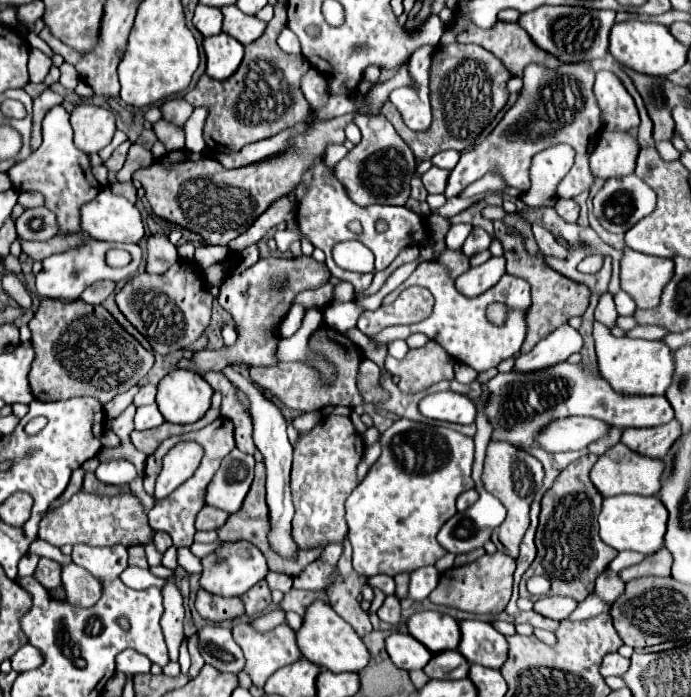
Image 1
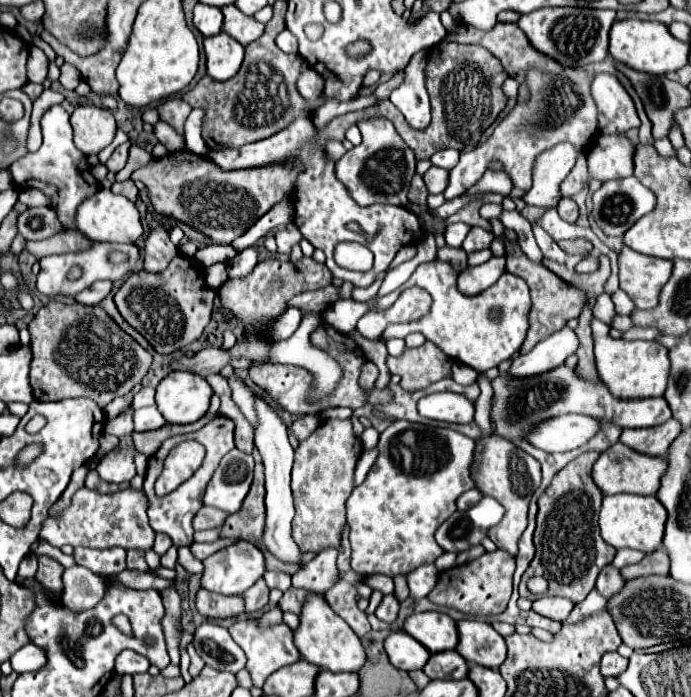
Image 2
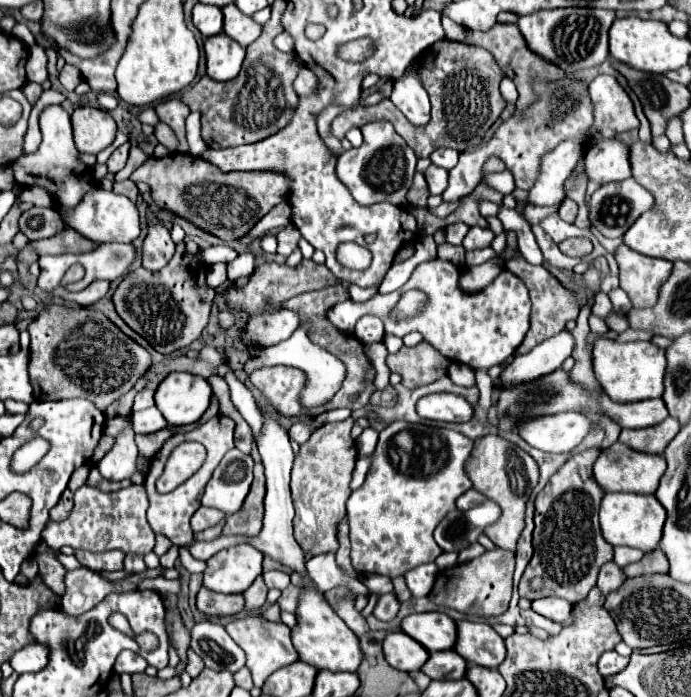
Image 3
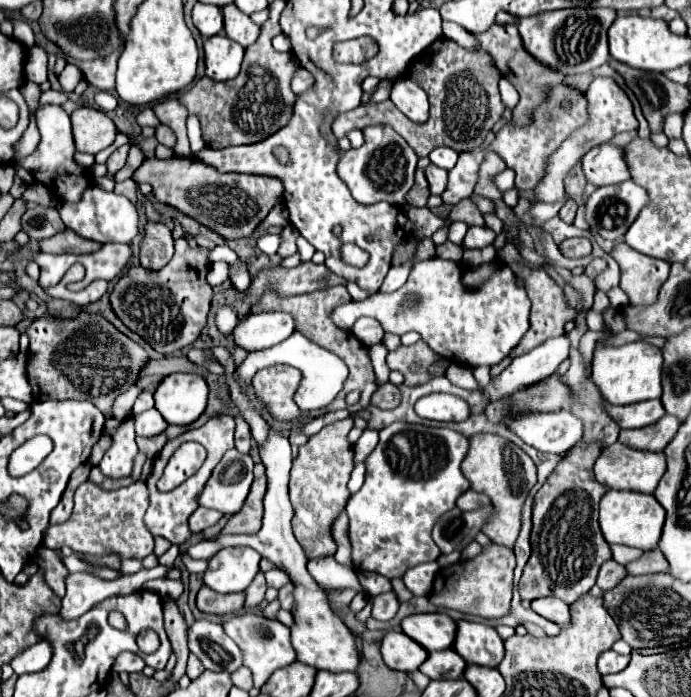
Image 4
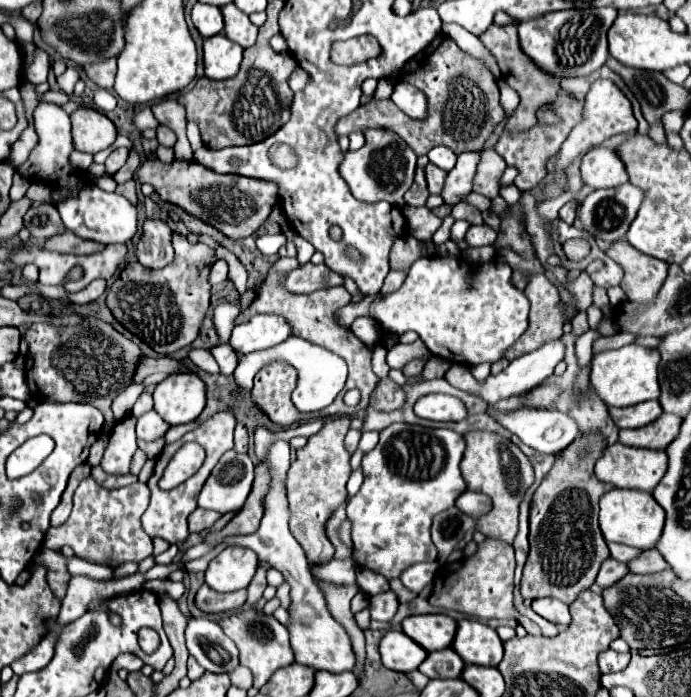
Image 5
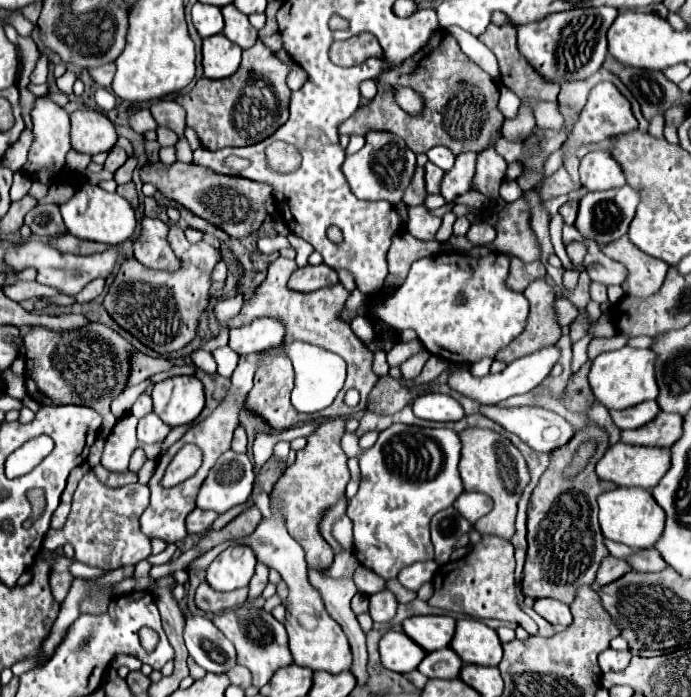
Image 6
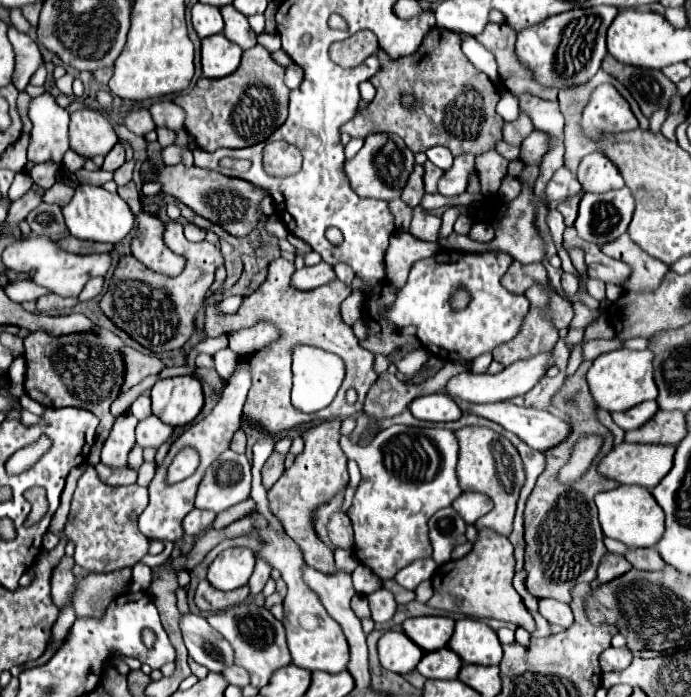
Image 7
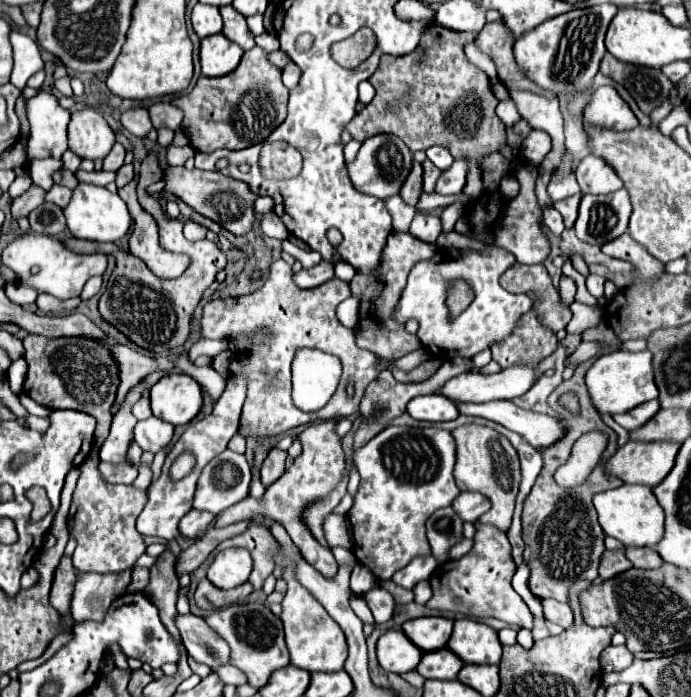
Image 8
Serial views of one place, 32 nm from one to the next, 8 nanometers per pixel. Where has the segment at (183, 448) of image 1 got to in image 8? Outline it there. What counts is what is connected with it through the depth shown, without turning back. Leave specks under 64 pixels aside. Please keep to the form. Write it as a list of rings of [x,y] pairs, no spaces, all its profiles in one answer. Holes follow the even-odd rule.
[[[184,452],[184,454],[174,462],[174,466],[172,466],[170,474],[172,474],[172,478],[174,478],[174,480],[178,480],[178,478],[186,476],[192,468],[194,468],[194,458],[190,456],[190,452]]]

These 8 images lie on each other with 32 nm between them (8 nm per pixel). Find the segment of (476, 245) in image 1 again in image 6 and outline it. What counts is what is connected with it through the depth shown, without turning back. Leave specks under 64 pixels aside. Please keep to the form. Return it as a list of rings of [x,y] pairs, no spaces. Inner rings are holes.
[[[480,222],[480,224],[472,224],[472,228],[468,230],[466,238],[478,246],[484,246],[484,244],[490,244],[494,238],[496,238],[496,230],[494,226],[486,224],[486,222]]]

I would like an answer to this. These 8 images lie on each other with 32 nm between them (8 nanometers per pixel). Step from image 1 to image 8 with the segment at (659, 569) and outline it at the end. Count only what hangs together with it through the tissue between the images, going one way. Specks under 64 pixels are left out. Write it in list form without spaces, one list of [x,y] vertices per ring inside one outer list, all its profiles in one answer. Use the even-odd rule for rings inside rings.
[[[626,548],[626,556],[636,568],[660,568],[662,566],[662,558],[658,556],[654,548]]]

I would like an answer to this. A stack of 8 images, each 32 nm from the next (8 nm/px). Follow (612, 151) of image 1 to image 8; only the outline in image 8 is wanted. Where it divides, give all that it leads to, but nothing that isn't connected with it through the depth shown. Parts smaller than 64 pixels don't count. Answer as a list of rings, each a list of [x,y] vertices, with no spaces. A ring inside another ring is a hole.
[[[586,156],[574,174],[582,194],[608,194],[622,188],[622,180],[616,176],[612,166],[598,156]]]

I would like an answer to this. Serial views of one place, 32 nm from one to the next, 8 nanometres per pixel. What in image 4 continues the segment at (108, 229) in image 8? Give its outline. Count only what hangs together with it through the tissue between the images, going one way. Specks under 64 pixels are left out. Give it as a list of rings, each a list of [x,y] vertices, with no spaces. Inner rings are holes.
[[[98,186],[88,188],[88,192],[84,192],[80,202],[76,202],[76,204],[58,202],[58,212],[60,212],[60,218],[66,224],[66,228],[74,230],[82,238],[88,238],[88,240],[94,240],[100,244],[108,244],[108,242],[130,244],[132,238],[138,234],[136,206],[128,198],[118,196],[114,192],[106,192]]]

